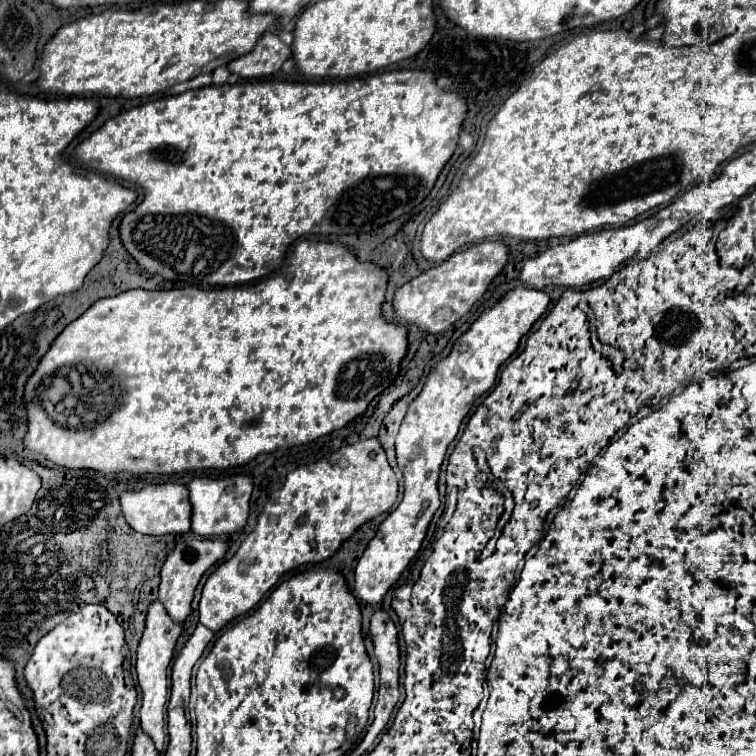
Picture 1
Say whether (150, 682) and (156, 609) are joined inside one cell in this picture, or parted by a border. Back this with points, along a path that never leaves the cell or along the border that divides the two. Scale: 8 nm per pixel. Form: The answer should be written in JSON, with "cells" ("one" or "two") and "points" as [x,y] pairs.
{"cells":"one","points":[[152,646]]}

